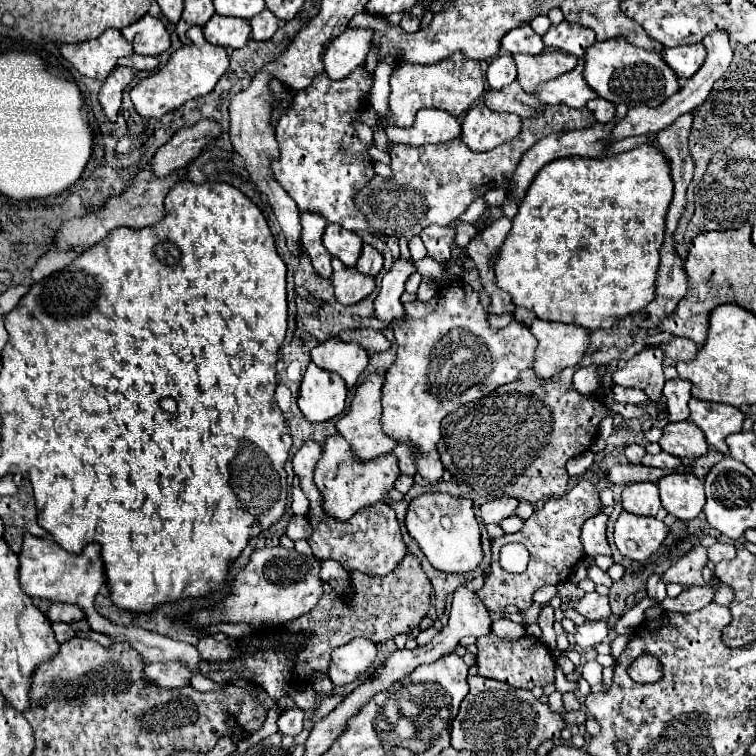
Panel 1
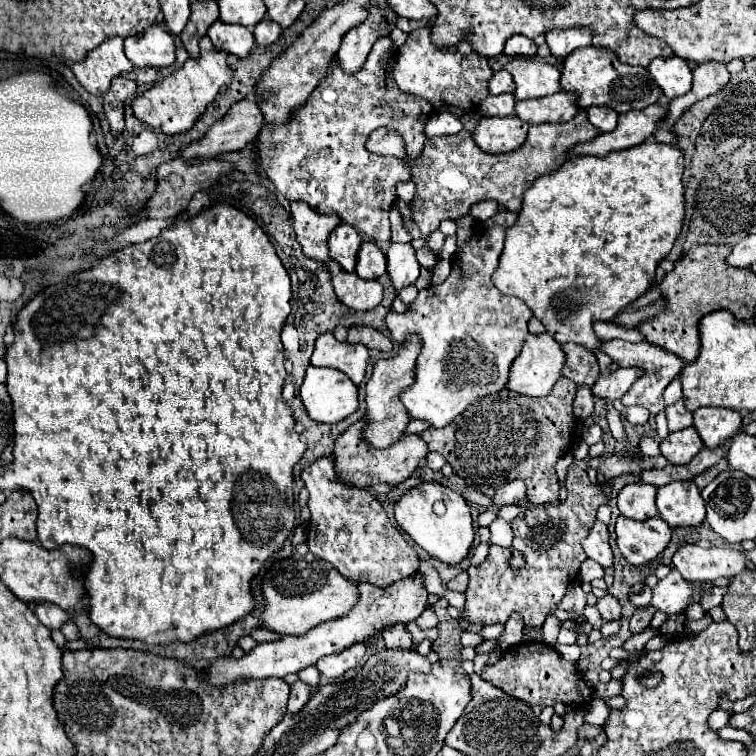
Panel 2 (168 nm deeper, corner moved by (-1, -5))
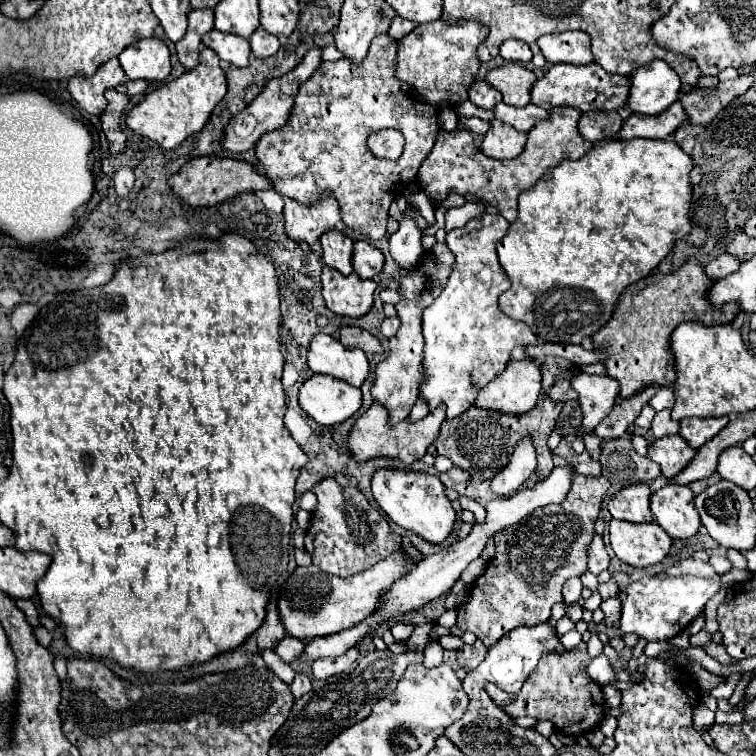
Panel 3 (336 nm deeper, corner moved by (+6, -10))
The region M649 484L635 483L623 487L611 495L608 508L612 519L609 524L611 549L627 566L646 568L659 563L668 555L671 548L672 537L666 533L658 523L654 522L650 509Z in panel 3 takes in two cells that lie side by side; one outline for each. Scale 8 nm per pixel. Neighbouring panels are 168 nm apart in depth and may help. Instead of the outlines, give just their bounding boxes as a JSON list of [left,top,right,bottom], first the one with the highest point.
[[608,483,654,524],[608,519,674,568]]

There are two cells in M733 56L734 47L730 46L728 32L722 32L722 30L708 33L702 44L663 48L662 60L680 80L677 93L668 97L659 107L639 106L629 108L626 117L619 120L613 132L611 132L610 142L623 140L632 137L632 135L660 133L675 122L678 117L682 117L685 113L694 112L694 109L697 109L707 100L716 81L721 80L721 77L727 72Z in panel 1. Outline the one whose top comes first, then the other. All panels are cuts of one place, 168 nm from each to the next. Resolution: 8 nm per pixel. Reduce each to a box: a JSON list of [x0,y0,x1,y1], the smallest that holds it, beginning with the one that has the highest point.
[[610,30,734,142],[662,44,706,80]]

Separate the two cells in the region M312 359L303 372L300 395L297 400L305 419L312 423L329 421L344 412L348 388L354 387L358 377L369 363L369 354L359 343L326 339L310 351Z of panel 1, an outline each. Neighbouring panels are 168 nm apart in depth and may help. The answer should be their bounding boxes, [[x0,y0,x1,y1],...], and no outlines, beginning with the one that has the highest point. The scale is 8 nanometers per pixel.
[[310,339,369,388],[297,360,348,421]]

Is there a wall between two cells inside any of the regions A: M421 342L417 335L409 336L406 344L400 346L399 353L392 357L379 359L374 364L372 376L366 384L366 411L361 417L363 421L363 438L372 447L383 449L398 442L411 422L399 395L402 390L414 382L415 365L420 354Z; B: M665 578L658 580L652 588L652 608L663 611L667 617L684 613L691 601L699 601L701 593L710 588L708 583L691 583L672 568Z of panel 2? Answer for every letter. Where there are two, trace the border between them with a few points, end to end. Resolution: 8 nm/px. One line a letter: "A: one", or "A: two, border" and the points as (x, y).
A: one
B: one

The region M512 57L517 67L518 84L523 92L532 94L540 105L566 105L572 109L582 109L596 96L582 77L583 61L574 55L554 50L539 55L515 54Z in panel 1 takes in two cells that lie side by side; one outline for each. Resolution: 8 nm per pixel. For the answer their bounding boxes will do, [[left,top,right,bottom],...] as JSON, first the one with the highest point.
[[512,50,580,94],[532,60,596,109]]

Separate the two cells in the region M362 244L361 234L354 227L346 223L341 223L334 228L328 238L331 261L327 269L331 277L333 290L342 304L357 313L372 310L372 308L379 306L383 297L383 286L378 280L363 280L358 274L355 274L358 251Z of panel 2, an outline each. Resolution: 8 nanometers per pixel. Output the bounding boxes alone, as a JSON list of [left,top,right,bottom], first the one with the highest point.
[[328,223,362,273],[327,260,383,313]]

